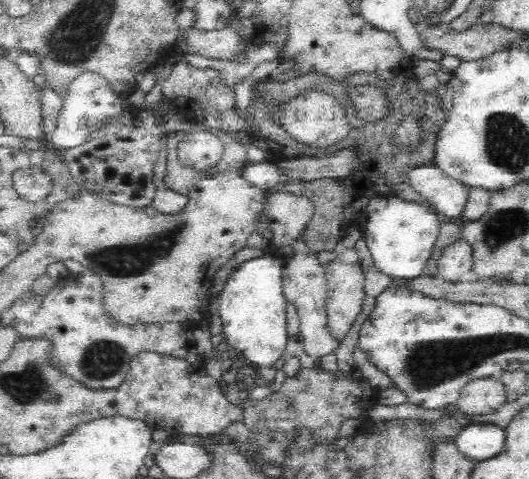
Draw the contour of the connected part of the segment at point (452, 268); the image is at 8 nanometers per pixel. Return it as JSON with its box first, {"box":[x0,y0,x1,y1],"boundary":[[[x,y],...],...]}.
{"box":[435,239,473,283],"boundary":[[[460,239],[445,248],[443,255],[437,262],[435,276],[442,281],[457,283],[470,278],[473,266],[473,250],[465,241]]]}

